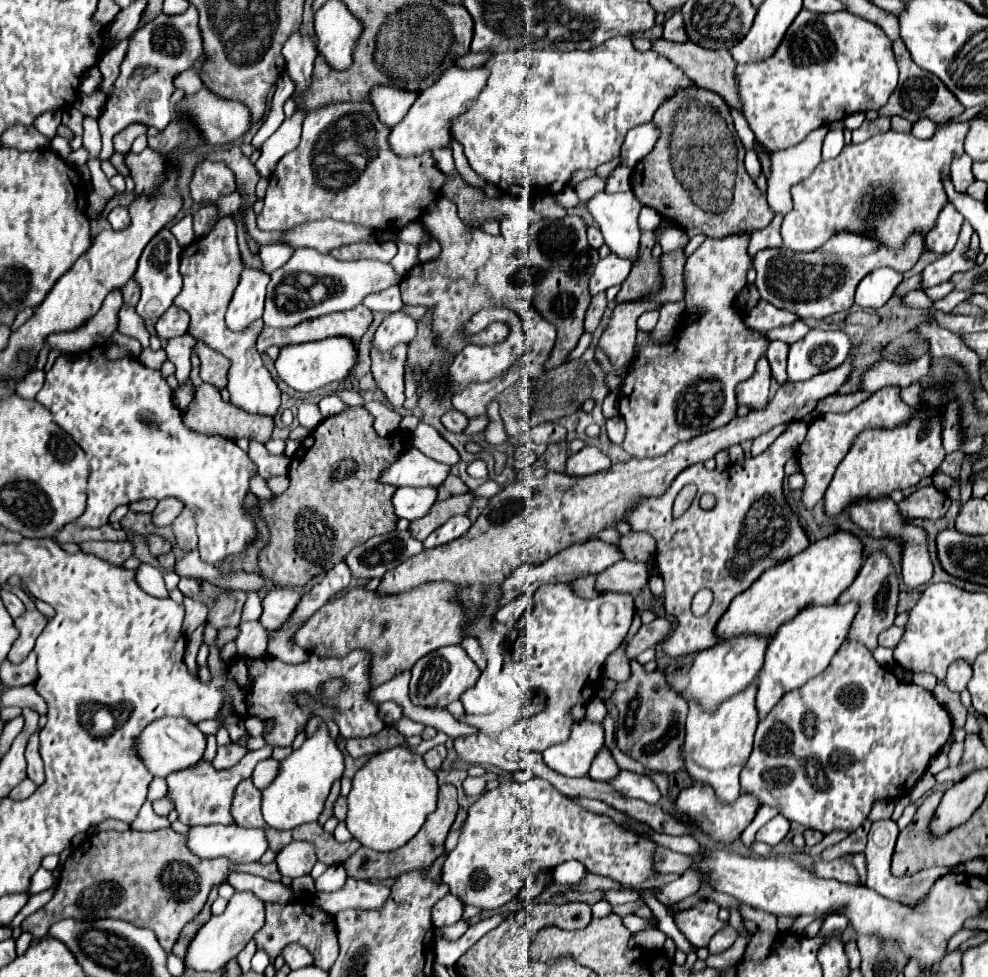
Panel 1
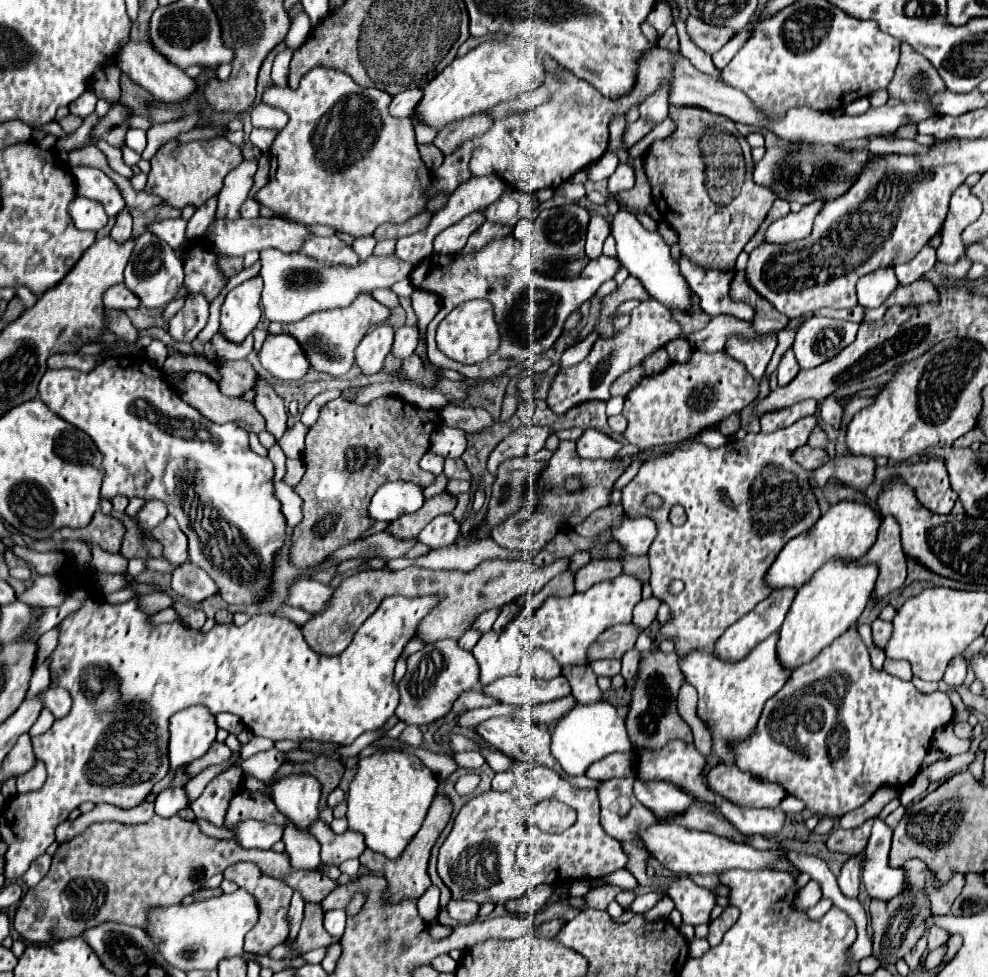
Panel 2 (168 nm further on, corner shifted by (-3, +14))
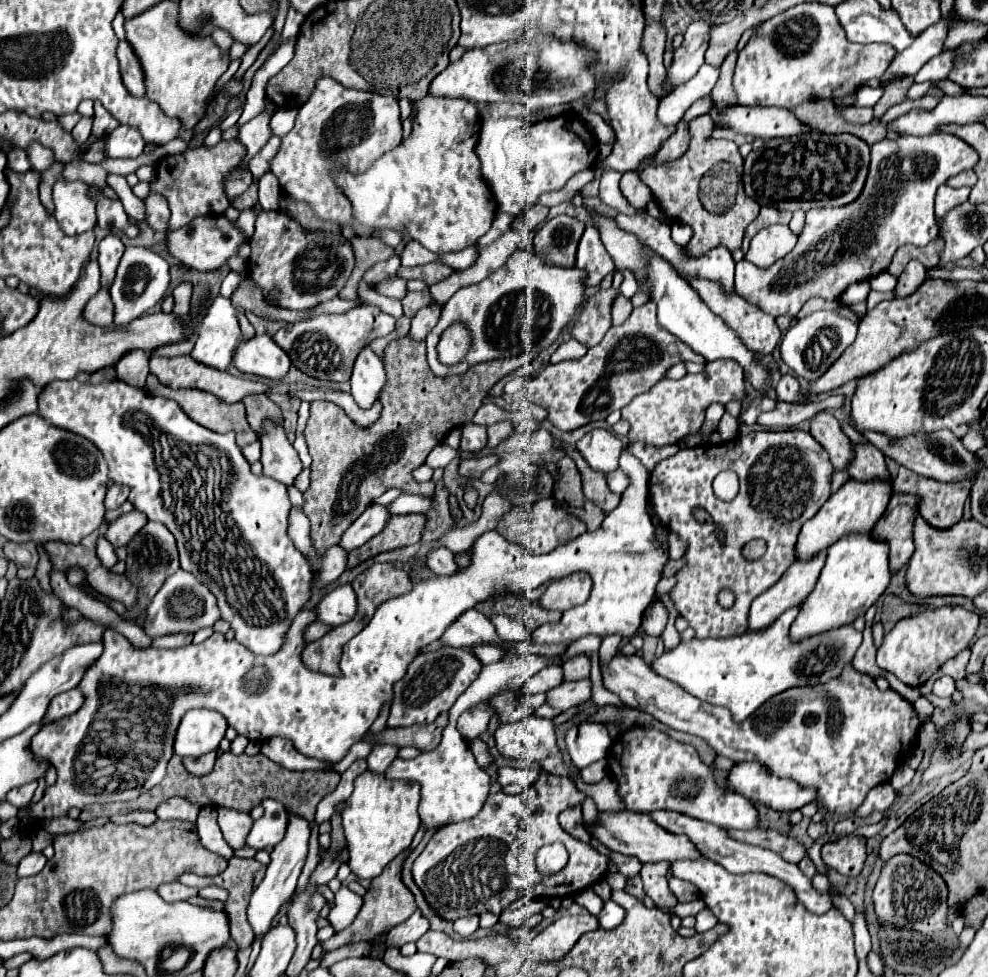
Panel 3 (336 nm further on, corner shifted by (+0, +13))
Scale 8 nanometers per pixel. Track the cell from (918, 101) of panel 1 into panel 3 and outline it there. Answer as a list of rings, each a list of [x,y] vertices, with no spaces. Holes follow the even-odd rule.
[[[905,77],[905,79],[897,79],[893,83],[885,85],[885,95],[879,99],[879,103],[875,105],[875,119],[881,119],[885,115],[885,111],[901,101],[905,101],[905,93],[911,87],[913,77]]]

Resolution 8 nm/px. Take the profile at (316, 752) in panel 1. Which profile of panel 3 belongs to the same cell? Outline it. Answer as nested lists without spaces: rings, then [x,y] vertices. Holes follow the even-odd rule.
[[[289,815],[289,827],[287,827],[287,835],[285,839],[273,849],[271,853],[271,863],[265,871],[263,881],[259,883],[259,887],[253,891],[251,899],[249,899],[249,907],[247,907],[247,919],[249,925],[253,929],[255,939],[263,937],[265,933],[269,933],[273,917],[279,913],[281,905],[285,901],[289,901],[289,897],[293,895],[295,887],[297,887],[297,879],[301,875],[301,869],[305,865],[305,857],[307,857],[307,841],[309,841],[309,823],[297,815]]]

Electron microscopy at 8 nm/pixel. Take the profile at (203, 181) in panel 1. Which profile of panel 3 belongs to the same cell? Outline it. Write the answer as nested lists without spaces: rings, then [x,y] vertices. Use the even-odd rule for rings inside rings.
[[[221,141],[211,149],[197,147],[193,151],[164,157],[157,165],[157,177],[151,183],[151,191],[165,195],[169,201],[171,221],[167,231],[181,229],[201,215],[223,215],[231,205],[225,195],[225,179],[235,169],[243,167],[245,155],[247,151],[239,141]]]

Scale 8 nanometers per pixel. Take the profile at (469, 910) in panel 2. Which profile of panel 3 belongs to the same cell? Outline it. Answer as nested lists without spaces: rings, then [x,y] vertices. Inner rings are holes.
[[[471,915],[471,917],[463,917],[463,919],[457,919],[455,921],[455,933],[463,939],[471,937],[475,931],[479,929],[479,917],[477,915]]]

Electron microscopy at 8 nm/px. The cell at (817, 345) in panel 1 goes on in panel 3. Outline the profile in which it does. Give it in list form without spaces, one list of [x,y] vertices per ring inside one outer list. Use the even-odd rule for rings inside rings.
[[[815,311],[795,321],[785,331],[785,335],[781,337],[781,359],[791,367],[797,377],[805,381],[815,381],[843,355],[843,351],[855,341],[855,335],[857,323],[849,321],[837,311]]]

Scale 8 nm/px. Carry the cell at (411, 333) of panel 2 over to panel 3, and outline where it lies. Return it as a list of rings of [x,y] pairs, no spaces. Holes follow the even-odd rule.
[[[431,303],[423,309],[419,309],[419,313],[413,317],[411,321],[411,331],[409,335],[419,341],[419,339],[425,339],[425,335],[437,325],[437,319],[441,317],[441,311],[443,311],[443,305],[437,305],[437,303]]]

